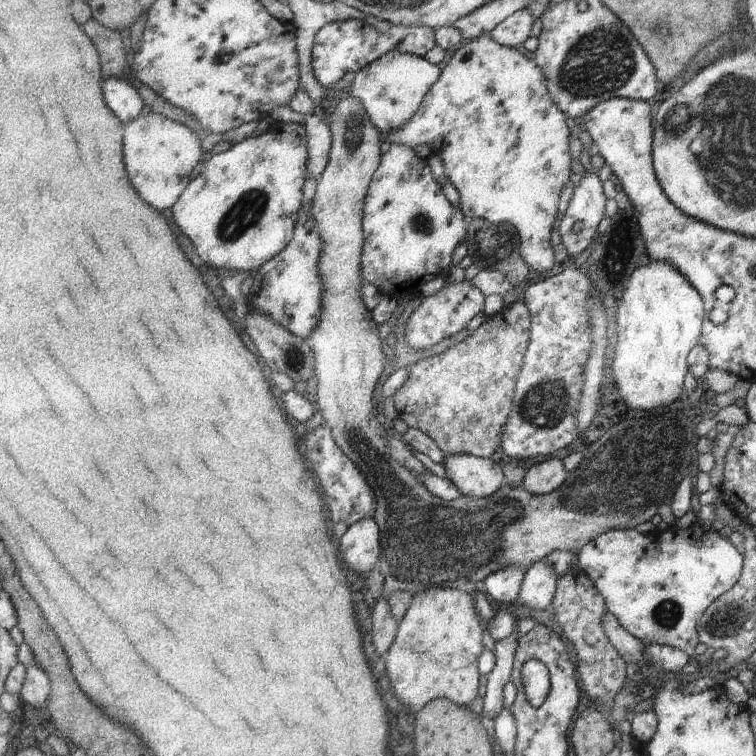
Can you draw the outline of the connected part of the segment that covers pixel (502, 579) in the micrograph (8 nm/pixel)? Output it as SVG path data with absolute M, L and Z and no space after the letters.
M509 565L484 580L487 597L494 606L515 606L527 571L528 568Z

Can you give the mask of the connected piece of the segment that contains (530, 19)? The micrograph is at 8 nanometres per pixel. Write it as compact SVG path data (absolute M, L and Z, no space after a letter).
M521 9L499 23L490 33L503 46L521 46L531 36L533 22L535 22L534 14L529 9Z

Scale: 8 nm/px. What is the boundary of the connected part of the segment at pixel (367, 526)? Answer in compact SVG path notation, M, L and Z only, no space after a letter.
M374 518L353 523L338 541L343 560L350 569L367 578L373 569L378 568L382 546L380 526Z

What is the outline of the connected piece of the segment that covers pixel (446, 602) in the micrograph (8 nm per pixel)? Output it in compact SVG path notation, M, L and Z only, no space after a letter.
M433 587L413 596L412 605L405 618L399 622L399 636L395 640L395 646L387 654L387 672L391 676L391 684L401 702L415 714L437 698L448 698L459 706L468 707L479 696L479 662L486 649L485 643L483 644L485 623L475 608L474 595L463 591L461 587Z

